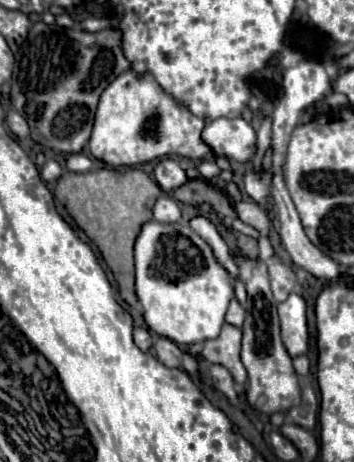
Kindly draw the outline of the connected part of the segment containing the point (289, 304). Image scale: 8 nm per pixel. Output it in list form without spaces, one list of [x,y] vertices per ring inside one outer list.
[[[290,294],[284,302],[278,304],[282,342],[288,354],[300,356],[308,350],[308,326],[306,326],[306,304],[302,296]]]

